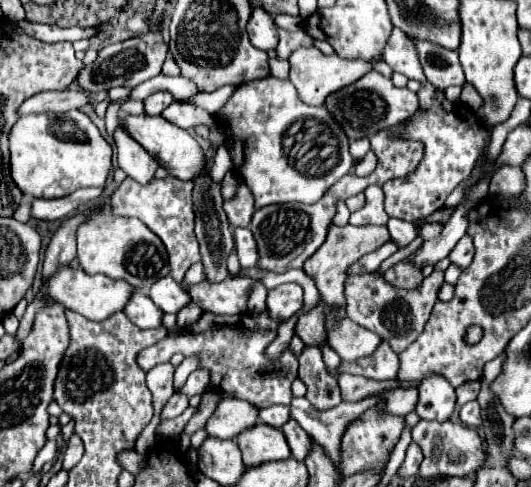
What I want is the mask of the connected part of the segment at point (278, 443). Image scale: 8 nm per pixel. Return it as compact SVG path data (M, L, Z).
M257 423L253 429L249 429L249 433L237 437L237 445L241 447L247 467L257 467L267 461L281 461L291 457L291 449L285 443L281 429L269 427L265 423Z

